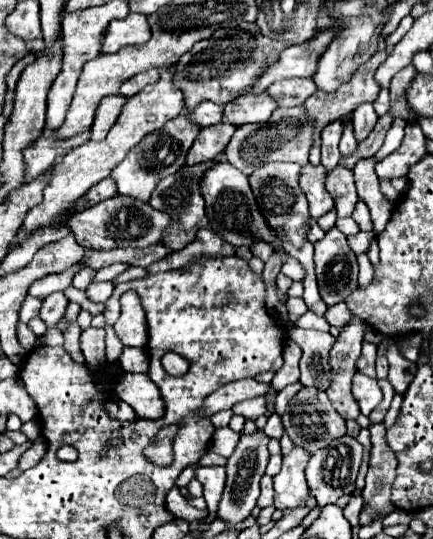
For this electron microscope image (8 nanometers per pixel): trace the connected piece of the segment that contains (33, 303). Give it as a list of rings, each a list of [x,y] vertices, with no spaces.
[[[27,296],[23,306],[21,306],[21,312],[19,312],[19,320],[23,324],[27,324],[31,318],[39,316],[39,308],[41,308],[41,300],[39,298],[33,298],[33,296]]]

